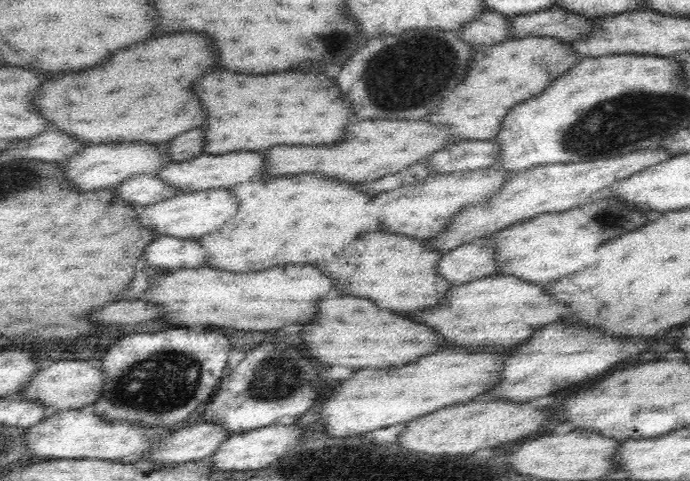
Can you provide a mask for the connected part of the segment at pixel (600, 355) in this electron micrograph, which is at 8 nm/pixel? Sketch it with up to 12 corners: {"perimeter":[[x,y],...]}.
{"perimeter":[[550,324],[483,398],[527,403],[644,354],[640,338]]}

